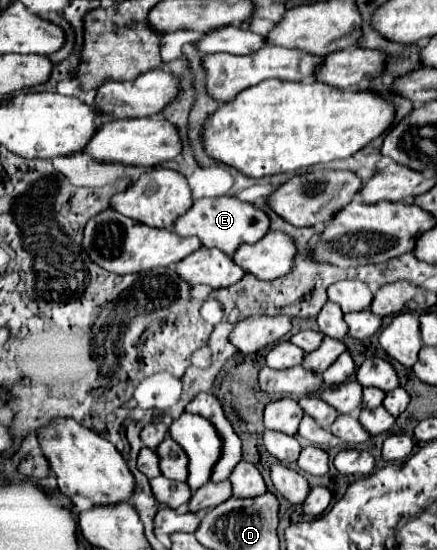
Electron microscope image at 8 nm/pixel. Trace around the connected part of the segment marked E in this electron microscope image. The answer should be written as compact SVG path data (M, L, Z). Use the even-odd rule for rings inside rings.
M233 196L219 198L203 198L197 200L177 222L173 224L173 232L179 236L197 236L205 248L219 248L223 254L233 256L241 244L253 244L263 238L269 230L269 218L257 210L253 204L241 202Z

